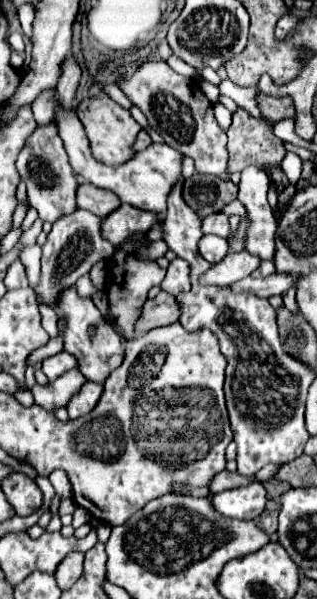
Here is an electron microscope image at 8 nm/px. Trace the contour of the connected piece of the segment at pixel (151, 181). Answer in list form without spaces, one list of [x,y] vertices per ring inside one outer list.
[[[56,101],[54,123],[58,127],[60,139],[64,141],[64,149],[70,157],[70,165],[76,173],[80,173],[82,179],[86,179],[88,183],[92,183],[96,187],[110,189],[112,193],[116,193],[122,199],[122,203],[130,203],[144,211],[158,211],[158,213],[166,211],[166,197],[170,193],[170,187],[172,187],[172,183],[182,179],[182,153],[180,151],[172,149],[166,143],[152,143],[148,149],[140,151],[134,159],[130,159],[130,163],[124,163],[118,167],[106,167],[104,163],[96,161],[92,157],[90,143],[84,133],[82,121],[76,115],[76,109],[64,109],[62,103]]]

